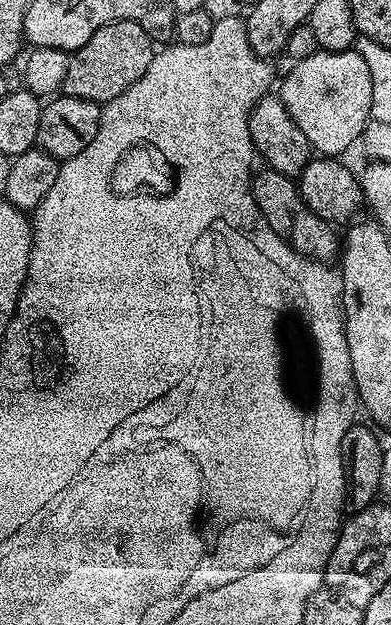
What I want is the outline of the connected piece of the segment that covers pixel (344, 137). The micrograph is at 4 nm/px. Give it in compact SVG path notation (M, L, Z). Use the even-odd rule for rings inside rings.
M354 48L341 52L329 50L296 62L290 68L292 70L284 78L282 75L281 85L277 90L278 98L283 102L289 116L293 116L297 128L305 132L312 151L323 156L343 156L354 142L356 144L362 139L367 123L372 120L373 79L369 77L369 68L365 65L365 60L361 60Z

